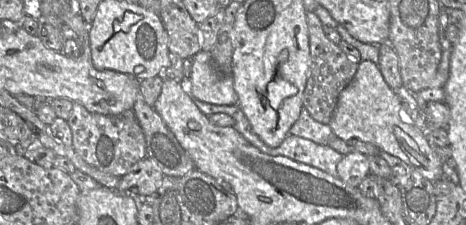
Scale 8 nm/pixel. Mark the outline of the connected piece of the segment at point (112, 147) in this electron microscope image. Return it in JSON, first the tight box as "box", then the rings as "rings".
{"box":[66,102,147,177],"rings":[[[72,102],[66,121],[72,132],[72,147],[75,152],[101,171],[121,177],[147,157],[145,135],[133,112],[126,112],[121,116],[106,116],[91,113],[81,104]]]}

